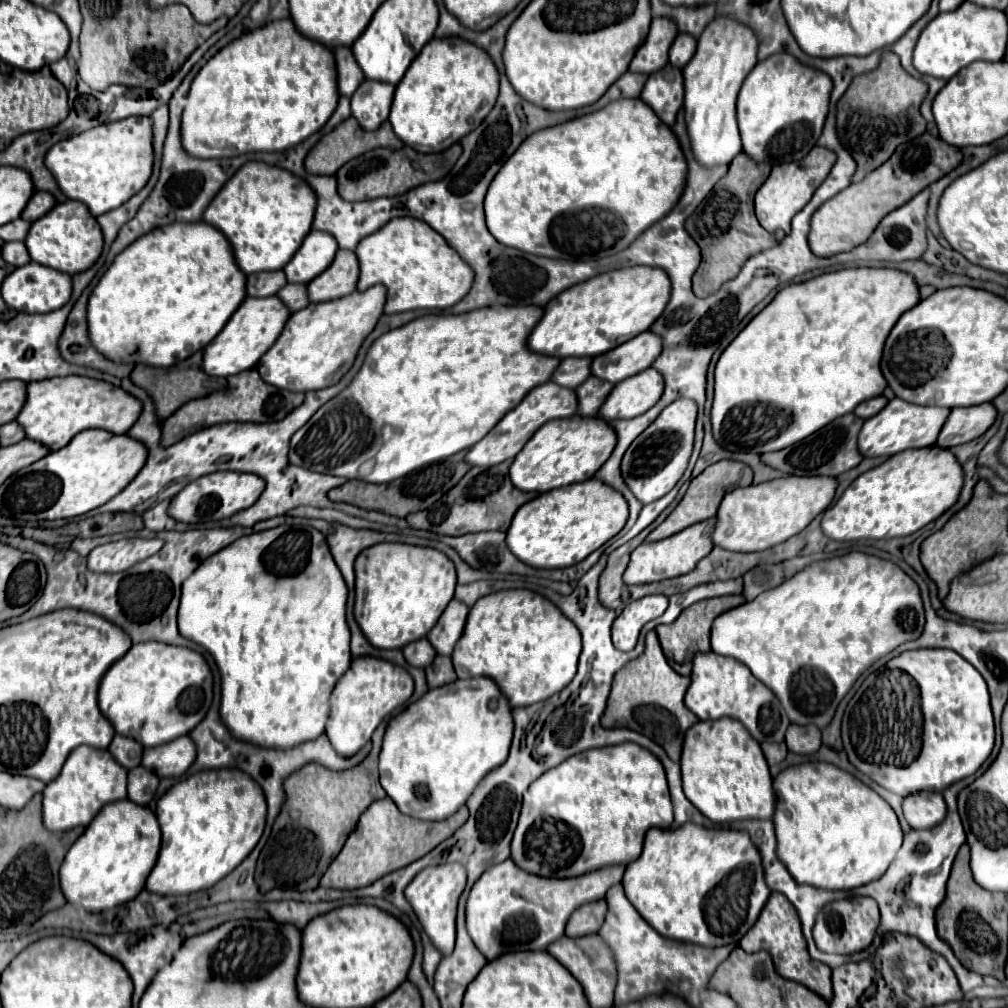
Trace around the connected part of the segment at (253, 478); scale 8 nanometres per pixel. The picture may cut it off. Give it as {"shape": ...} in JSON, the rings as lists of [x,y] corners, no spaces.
{"shape":[[[216,471],[212,475],[204,475],[192,483],[188,483],[170,503],[168,513],[184,523],[200,523],[200,521],[212,521],[212,519],[224,519],[230,517],[242,509],[248,509],[254,505],[264,491],[264,479],[250,473],[240,471]]]}

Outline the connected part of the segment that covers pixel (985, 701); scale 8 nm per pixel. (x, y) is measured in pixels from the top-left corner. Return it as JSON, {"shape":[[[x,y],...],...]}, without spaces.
{"shape":[[[950,649],[904,651],[898,657],[890,659],[886,665],[906,671],[920,687],[920,705],[924,715],[922,751],[908,767],[870,763],[868,751],[864,753],[858,749],[858,733],[850,733],[844,725],[842,741],[850,763],[878,785],[902,797],[918,791],[944,791],[952,783],[974,775],[994,747],[994,719],[990,697],[980,673],[976,673],[968,661]]]}

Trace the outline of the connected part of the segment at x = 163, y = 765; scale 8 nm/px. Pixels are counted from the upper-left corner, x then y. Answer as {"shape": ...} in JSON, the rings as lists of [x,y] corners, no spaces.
{"shape":[[[190,735],[178,737],[168,745],[146,747],[142,765],[158,777],[180,777],[196,759],[196,745]]]}

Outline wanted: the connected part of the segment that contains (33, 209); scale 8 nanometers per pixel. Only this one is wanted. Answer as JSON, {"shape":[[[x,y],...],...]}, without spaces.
{"shape":[[[36,191],[34,195],[32,195],[32,199],[28,201],[28,205],[26,205],[26,209],[24,209],[24,213],[22,213],[22,219],[26,219],[26,221],[36,221],[36,219],[40,219],[42,215],[46,215],[52,207],[54,207],[54,197],[52,197],[52,193],[48,193],[48,191]]]}

